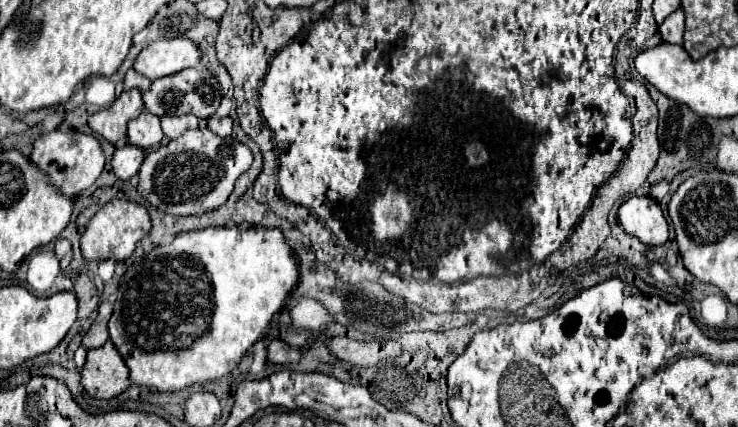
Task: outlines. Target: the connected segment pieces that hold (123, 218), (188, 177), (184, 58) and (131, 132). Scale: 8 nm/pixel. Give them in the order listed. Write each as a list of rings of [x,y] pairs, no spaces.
[[[112,199],[88,223],[88,229],[84,231],[80,239],[82,255],[88,261],[106,261],[106,259],[124,261],[134,253],[136,245],[142,241],[146,233],[150,233],[150,229],[152,229],[152,223],[144,205],[122,201],[122,199]]]
[[[194,129],[146,155],[138,173],[138,193],[156,209],[172,217],[204,215],[220,209],[234,189],[234,181],[252,165],[250,147],[234,137],[218,137],[210,129]]]
[[[186,37],[164,39],[144,47],[134,63],[134,69],[148,79],[160,79],[166,75],[192,69],[200,63],[200,49]]]
[[[142,113],[138,119],[128,121],[128,141],[140,149],[154,149],[162,143],[164,133],[160,127],[160,119],[152,113]]]

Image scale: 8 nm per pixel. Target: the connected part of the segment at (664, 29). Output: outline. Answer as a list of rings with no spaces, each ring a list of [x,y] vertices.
[[[676,9],[670,13],[670,17],[660,25],[660,35],[662,41],[672,43],[672,45],[682,45],[682,35],[684,35],[684,11]]]

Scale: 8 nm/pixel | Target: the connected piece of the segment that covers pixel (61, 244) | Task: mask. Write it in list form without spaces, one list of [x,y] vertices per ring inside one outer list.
[[[58,239],[54,251],[56,251],[56,257],[60,257],[60,267],[66,269],[72,261],[72,245],[66,239]]]

